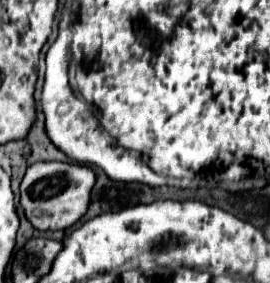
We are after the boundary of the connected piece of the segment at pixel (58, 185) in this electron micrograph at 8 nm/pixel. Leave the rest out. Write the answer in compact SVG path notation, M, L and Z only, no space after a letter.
M35 162L21 180L21 208L25 218L37 230L65 230L73 226L89 206L89 194L95 184L95 174L73 162Z

